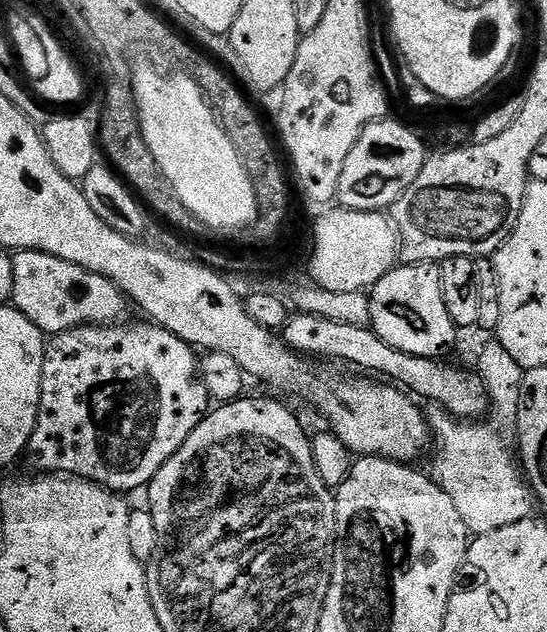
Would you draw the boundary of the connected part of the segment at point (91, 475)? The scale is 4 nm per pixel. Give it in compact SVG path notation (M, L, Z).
M112 323L110 325L79 325L64 333L54 334L46 342L43 354L43 374L41 375L41 403L37 423L33 427L33 435L29 439L25 450L26 460L31 460L32 470L42 471L47 475L66 475L68 477L80 477L86 481L92 481L98 485L104 485L120 495L127 495L130 489L142 490L150 486L151 480L157 475L157 471L166 463L175 452L189 439L191 432L203 422L209 412L209 398L203 386L202 377L198 376L200 358L196 350L177 335L173 335L168 329L162 329L160 325L146 323L147 325L123 325L124 323Z

